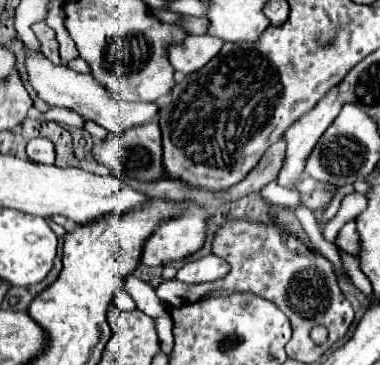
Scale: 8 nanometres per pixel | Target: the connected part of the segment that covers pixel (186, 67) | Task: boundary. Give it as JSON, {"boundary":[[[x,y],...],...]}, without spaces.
{"boundary":[[[209,35],[185,37],[185,41],[171,43],[167,47],[169,61],[175,67],[175,71],[181,71],[187,75],[201,69],[205,63],[209,63],[219,53],[221,45],[223,45],[221,39],[209,37]]]}

